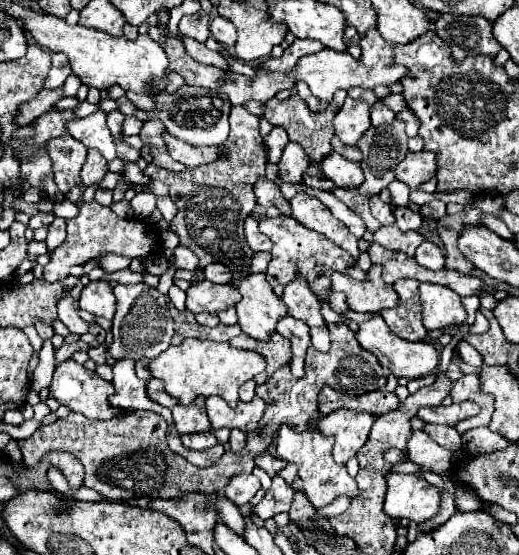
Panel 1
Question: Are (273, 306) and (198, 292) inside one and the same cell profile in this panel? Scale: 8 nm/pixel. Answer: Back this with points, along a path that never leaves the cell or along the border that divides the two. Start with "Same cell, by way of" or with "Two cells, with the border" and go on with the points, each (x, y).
Two cells, with the border (232, 282), (238, 287), (239, 293), (242, 295), (242, 298), (240, 298), (239, 303), (237, 303), (236, 308)

